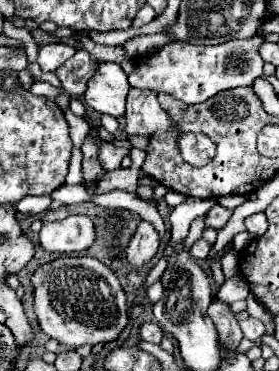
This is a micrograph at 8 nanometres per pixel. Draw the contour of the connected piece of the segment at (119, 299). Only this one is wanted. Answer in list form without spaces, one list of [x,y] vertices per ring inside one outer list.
[[[60,257],[48,261],[32,273],[32,287],[34,313],[42,331],[70,349],[86,343],[114,341],[128,323],[124,291],[116,273],[94,257]]]

